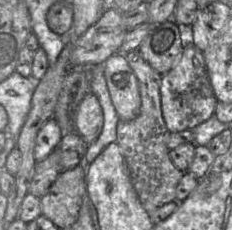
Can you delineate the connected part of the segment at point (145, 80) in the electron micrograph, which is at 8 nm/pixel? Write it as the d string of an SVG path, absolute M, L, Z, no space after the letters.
M138 49L125 54L139 87L141 107L139 115L130 121L119 120L116 142L121 149L134 189L144 209L151 214L160 206L176 200L177 186L185 174L170 158L167 138L170 134L161 110L160 84L162 75L141 56Z

